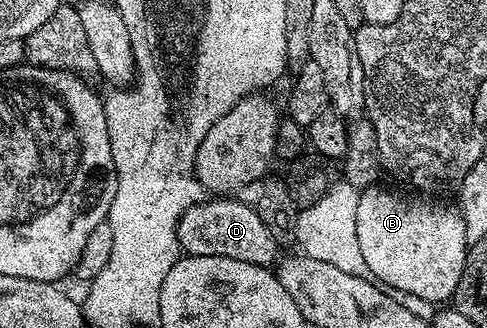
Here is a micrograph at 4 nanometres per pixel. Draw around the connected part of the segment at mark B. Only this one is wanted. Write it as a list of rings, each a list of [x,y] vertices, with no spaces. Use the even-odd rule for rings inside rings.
[[[375,184],[358,195],[356,240],[360,240],[370,278],[390,290],[420,296],[420,300],[449,303],[466,263],[468,243],[462,214],[457,205],[442,202],[446,200],[405,193],[397,194]]]

